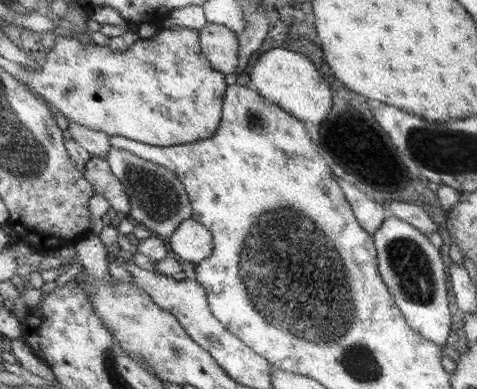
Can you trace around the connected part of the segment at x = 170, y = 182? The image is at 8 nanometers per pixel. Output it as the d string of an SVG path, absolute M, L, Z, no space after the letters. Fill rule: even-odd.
M116 147L108 151L107 161L130 199L129 218L134 223L140 224L150 232L170 237L182 221L191 218L190 198L187 196L184 184L178 180L172 169L145 161L130 151Z

